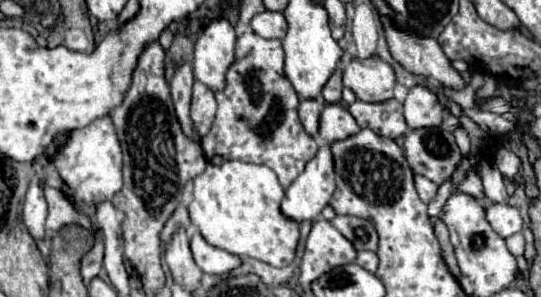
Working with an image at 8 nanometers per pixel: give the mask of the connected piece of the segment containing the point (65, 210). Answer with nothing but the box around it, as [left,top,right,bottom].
[43,182,93,232]

